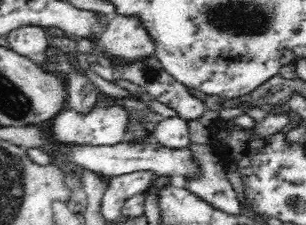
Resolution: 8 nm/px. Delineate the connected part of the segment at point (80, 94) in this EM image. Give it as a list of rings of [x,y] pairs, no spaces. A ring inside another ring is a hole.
[[[68,52],[68,64],[72,70],[64,75],[64,85],[68,94],[66,108],[88,112],[96,104],[97,97],[101,94],[100,88],[90,81],[86,70],[80,66],[80,58],[77,52]]]

